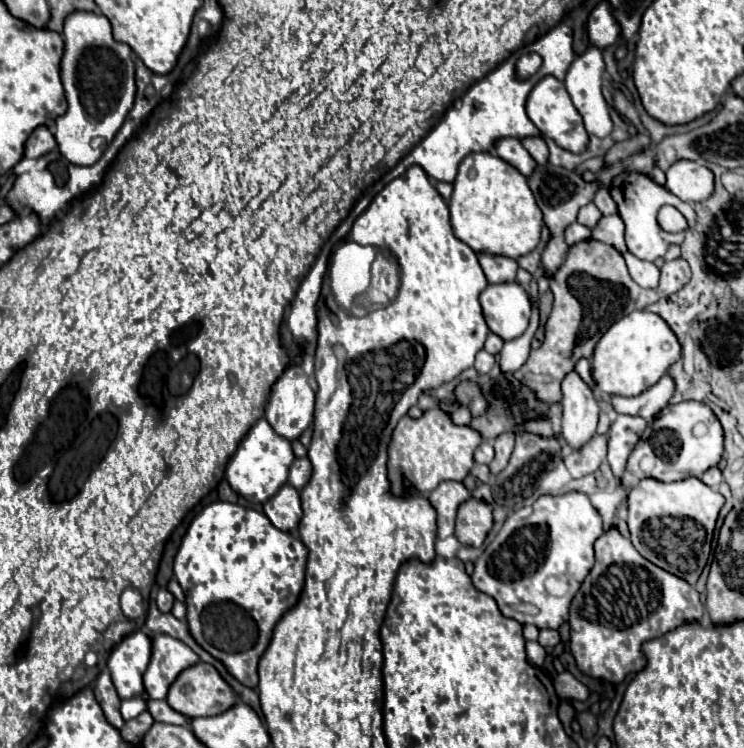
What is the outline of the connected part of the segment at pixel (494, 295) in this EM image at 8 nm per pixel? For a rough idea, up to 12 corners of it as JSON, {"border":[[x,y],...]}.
{"border":[[519,283],[487,285],[479,301],[491,333],[525,333],[531,303]]}

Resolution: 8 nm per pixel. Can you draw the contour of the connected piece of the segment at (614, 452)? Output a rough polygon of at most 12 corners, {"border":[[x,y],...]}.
{"border":[[619,415],[611,425],[607,461],[623,477],[647,421]]}

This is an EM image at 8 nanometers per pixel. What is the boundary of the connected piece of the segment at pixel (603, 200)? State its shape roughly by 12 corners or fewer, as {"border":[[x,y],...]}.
{"border":[[599,189],[593,203],[602,215],[617,213],[609,189]]}

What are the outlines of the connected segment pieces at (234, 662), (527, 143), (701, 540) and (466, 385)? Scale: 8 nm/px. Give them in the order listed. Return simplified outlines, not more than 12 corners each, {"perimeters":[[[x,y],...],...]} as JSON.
{"perimeters":[[[217,501],[173,561],[191,637],[245,687],[305,545]],[[527,137],[521,141],[531,157],[545,165],[549,151],[541,137]],[[645,477],[631,543],[695,585],[723,495],[697,477]],[[461,381],[453,389],[473,417],[487,413],[481,385]]]}

